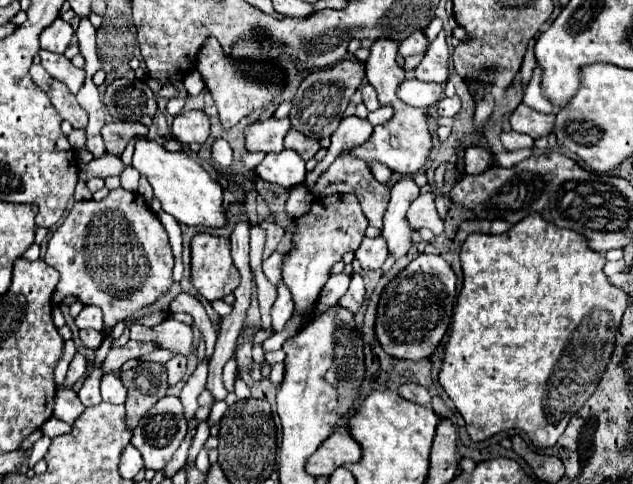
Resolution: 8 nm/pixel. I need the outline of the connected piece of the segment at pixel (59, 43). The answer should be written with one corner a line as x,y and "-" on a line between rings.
57,18
53,24
49,24
43,32
41,32
41,48
47,48
51,52
59,52
63,54
73,38
73,28
69,22

